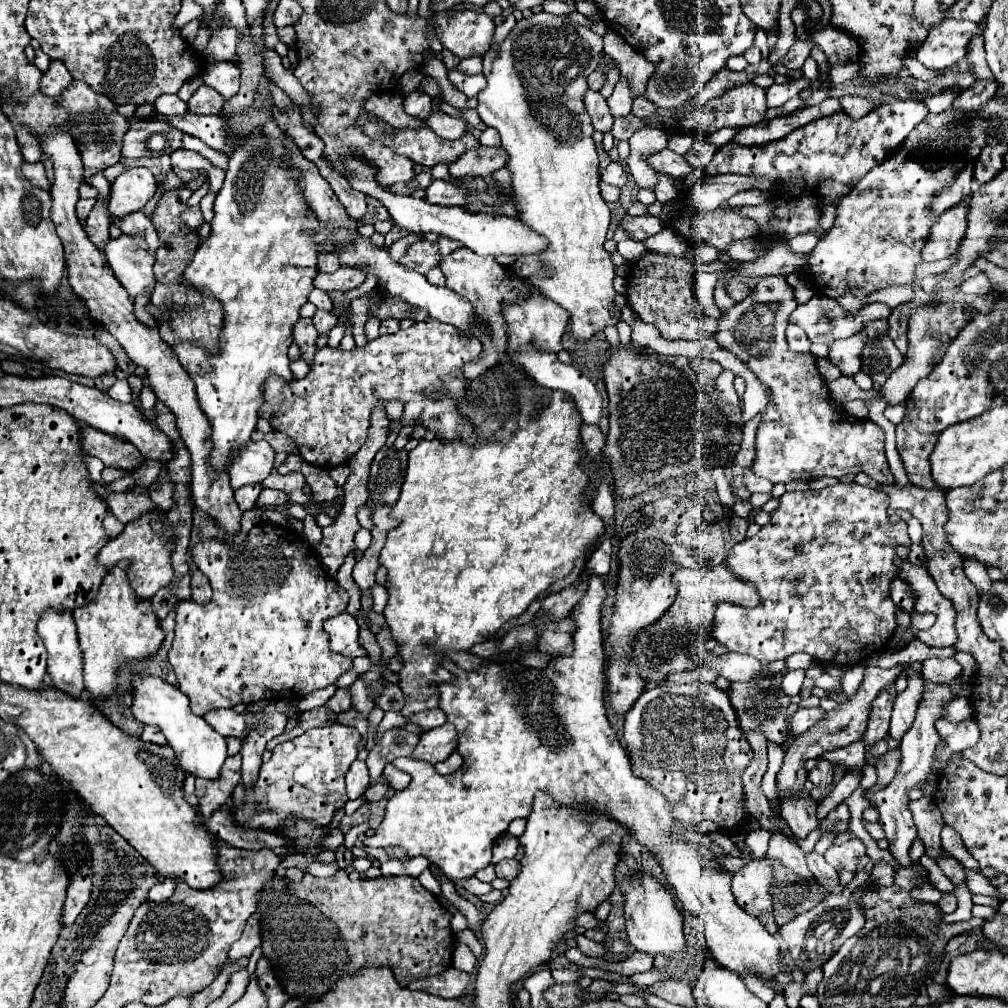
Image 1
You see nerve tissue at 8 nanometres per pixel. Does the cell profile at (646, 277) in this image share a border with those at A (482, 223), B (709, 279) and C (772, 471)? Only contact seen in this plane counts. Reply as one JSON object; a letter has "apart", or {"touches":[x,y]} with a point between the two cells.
{"A":"apart","B":{"touches":[698,301]},"C":{"touches":[716,328]}}

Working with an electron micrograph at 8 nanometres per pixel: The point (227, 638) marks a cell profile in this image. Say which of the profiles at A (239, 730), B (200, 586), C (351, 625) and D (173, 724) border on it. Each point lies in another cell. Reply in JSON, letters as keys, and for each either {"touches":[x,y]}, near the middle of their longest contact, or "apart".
{"A":{"touches":[217,708]},"B":{"touches":[206,578]},"C":{"touches":[328,637]},"D":{"touches":[189,702]}}

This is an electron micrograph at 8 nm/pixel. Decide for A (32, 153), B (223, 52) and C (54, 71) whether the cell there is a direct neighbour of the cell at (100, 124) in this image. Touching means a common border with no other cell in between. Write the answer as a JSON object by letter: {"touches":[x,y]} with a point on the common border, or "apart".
{"A":{"touches":[31,130]},"B":"apart","C":{"touches":[52,96]}}

